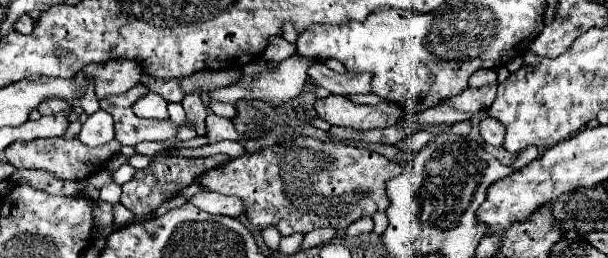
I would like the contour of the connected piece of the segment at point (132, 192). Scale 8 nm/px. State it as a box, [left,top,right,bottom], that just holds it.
[121,154,231,216]

